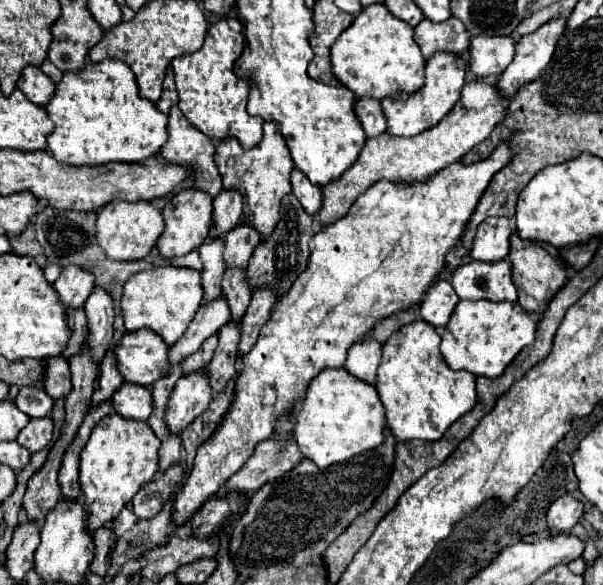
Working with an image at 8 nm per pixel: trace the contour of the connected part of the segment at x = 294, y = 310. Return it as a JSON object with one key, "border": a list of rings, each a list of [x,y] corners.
{"border":[[[500,144],[486,160],[464,166],[462,162],[454,162],[446,170],[440,170],[430,178],[430,182],[416,182],[414,186],[398,186],[392,182],[376,182],[364,194],[356,198],[350,212],[340,218],[336,224],[322,228],[314,238],[314,250],[310,254],[308,268],[296,278],[294,288],[290,288],[284,298],[278,302],[270,322],[262,326],[258,342],[246,354],[244,370],[236,382],[236,398],[230,412],[224,416],[220,428],[212,434],[208,442],[204,442],[194,458],[192,472],[176,494],[174,500],[174,516],[178,526],[188,522],[188,518],[204,504],[204,500],[220,490],[224,482],[242,468],[242,464],[250,458],[256,444],[270,438],[274,432],[274,424],[280,414],[288,408],[294,408],[314,376],[324,368],[340,368],[346,360],[348,348],[366,332],[372,330],[374,322],[402,312],[412,304],[418,304],[428,290],[432,278],[442,270],[444,256],[452,250],[470,216],[476,210],[480,196],[484,194],[492,176],[504,168],[510,160],[510,148]]]}

